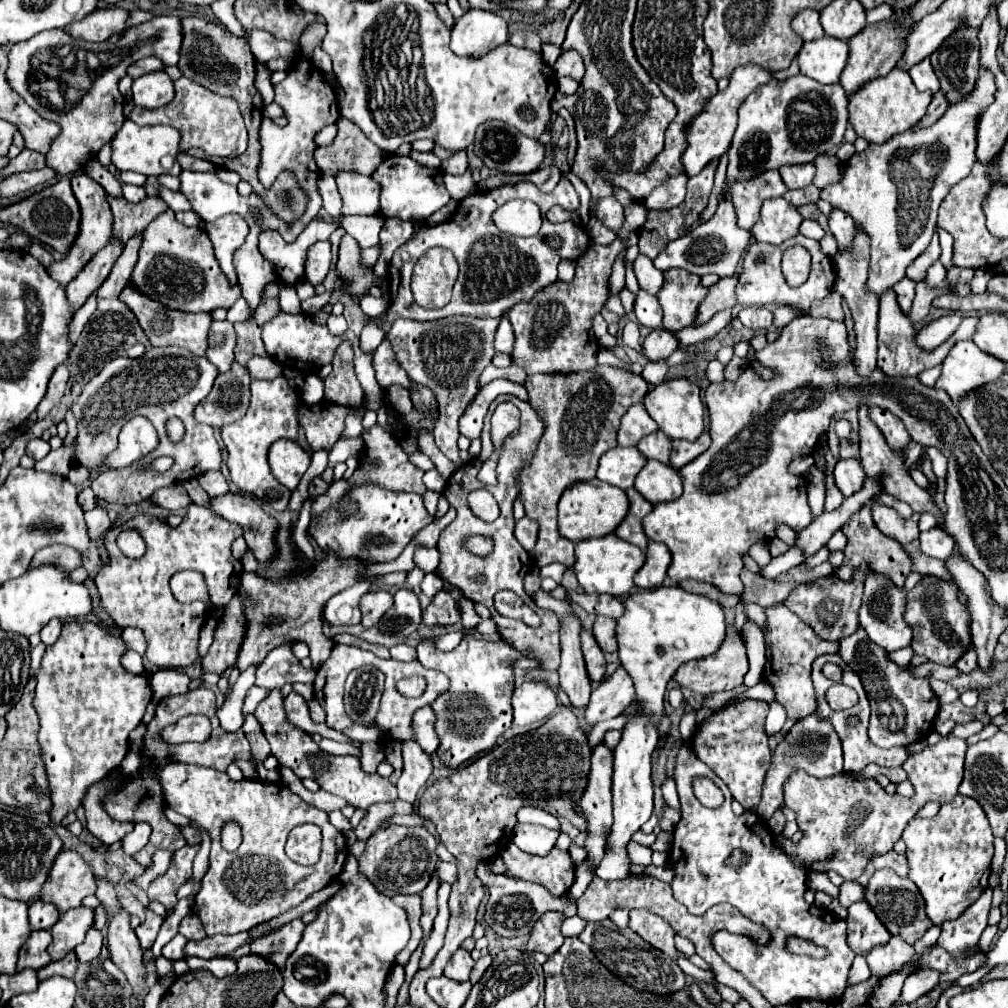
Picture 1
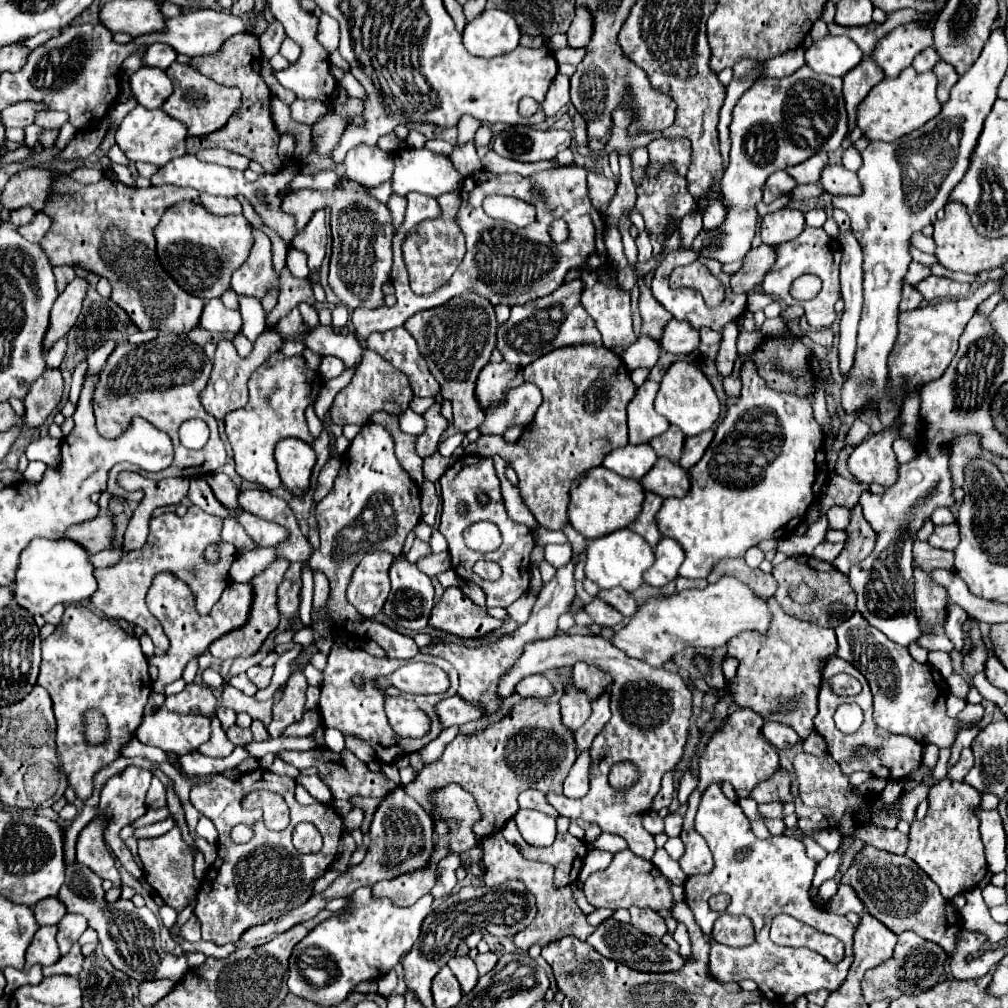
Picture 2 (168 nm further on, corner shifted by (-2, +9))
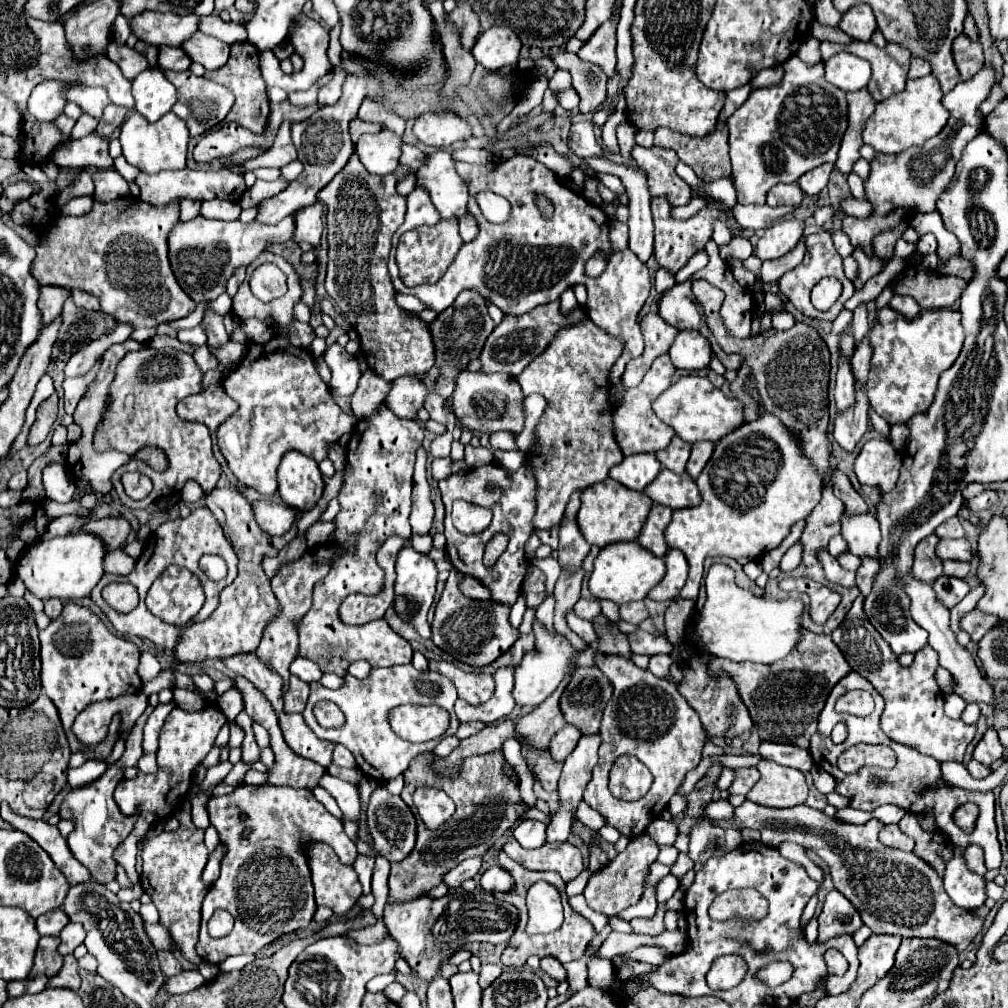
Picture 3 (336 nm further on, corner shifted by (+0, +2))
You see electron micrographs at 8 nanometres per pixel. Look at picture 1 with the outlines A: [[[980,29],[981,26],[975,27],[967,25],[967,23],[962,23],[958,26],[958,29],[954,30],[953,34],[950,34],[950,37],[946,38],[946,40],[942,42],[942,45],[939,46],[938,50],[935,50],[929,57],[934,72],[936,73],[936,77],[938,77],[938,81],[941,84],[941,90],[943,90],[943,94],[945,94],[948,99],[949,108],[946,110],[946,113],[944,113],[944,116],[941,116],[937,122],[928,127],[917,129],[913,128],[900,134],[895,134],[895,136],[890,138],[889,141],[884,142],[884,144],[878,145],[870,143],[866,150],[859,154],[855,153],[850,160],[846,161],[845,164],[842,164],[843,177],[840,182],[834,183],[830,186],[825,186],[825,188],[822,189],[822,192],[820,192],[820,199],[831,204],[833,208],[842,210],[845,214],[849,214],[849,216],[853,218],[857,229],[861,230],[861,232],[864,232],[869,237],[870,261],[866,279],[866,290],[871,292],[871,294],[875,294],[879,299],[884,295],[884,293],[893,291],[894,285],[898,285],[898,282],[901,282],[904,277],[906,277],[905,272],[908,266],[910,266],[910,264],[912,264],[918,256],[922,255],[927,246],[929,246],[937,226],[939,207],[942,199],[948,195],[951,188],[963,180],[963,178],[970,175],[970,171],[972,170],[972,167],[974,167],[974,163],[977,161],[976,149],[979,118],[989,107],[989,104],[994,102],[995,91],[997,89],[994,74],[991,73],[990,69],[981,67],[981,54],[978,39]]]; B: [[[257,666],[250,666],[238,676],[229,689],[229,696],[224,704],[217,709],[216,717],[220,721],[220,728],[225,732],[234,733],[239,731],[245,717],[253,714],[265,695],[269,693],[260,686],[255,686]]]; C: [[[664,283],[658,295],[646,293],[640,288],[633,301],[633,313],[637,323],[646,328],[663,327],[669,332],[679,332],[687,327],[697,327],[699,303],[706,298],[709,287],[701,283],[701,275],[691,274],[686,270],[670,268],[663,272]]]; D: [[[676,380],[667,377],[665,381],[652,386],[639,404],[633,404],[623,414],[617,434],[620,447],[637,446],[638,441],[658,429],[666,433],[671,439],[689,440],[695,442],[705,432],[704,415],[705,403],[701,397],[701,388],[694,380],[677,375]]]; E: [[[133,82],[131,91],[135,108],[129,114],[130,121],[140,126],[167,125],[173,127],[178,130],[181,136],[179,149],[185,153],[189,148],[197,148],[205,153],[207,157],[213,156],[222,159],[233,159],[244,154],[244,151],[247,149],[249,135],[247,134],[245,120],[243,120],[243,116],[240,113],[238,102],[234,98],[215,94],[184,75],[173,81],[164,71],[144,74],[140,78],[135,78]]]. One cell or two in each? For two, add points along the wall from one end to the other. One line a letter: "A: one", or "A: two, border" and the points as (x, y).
A: two, border (981, 67), (978, 70), (977, 80), (973, 88), (959, 100), (949, 105)
B: two, border (254, 686), (252, 685), (247, 690), (243, 698), (241, 713), (244, 717)
C: two, border (657, 295), (657, 302), (662, 310), (663, 326)
D: two, border (640, 404), (645, 408), (658, 428)
E: two, border (173, 81), (174, 94), (168, 103), (153, 108), (135, 106)

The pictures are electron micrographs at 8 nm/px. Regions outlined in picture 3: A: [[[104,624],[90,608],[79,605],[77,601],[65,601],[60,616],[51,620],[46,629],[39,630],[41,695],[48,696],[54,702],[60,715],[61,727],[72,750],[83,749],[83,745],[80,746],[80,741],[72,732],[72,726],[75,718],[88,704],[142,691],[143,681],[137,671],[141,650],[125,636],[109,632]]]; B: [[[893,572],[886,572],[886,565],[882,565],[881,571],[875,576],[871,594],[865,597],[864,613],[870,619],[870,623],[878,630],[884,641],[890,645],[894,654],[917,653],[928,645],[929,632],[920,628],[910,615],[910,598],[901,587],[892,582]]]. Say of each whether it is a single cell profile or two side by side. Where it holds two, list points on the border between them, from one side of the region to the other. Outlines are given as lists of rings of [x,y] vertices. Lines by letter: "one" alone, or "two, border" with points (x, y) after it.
A: one
B: one

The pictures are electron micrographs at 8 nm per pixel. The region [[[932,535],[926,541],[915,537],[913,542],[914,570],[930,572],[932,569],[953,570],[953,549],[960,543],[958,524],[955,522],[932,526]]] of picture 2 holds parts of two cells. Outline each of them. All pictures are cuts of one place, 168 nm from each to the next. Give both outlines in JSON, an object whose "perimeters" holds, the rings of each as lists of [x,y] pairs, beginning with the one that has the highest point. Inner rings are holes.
{"perimeters":[[[[955,522],[932,526],[932,535],[928,537],[927,543],[931,547],[937,547],[945,551],[953,551],[960,543],[958,524]]],[[[915,537],[913,542],[914,570],[930,572],[932,569],[953,570],[953,551],[945,551],[931,547],[926,541],[919,541]]]]}

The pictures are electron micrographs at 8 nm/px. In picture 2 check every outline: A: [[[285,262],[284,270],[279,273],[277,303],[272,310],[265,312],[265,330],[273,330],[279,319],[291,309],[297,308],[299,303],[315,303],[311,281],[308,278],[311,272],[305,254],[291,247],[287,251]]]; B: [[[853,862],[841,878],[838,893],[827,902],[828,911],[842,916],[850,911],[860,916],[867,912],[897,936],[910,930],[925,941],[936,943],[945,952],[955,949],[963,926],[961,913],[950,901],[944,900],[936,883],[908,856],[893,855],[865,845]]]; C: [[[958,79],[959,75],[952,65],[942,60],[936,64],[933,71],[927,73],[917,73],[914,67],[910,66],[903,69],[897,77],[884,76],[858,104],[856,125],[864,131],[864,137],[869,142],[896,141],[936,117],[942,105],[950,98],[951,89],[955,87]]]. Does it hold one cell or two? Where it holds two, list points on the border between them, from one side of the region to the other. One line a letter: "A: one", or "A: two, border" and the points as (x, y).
A: two, border (286, 265), (289, 272), (296, 278), (308, 279)
B: two, border (840, 882), (848, 884), (853, 888), (864, 905), (865, 911)
C: two, border (933, 71), (936, 77), (936, 98), (941, 105)

